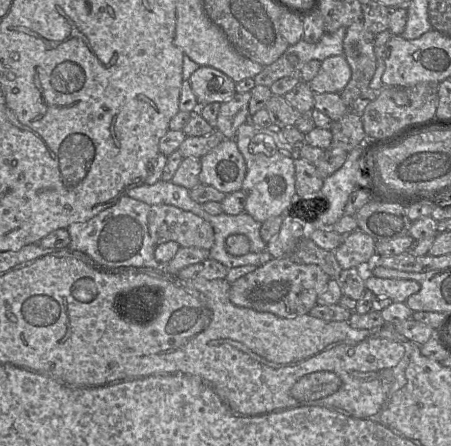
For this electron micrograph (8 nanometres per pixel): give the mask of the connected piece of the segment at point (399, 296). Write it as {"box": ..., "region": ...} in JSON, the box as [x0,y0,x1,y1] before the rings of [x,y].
{"box":[365,274,420,302],"region":[[[365,274],[365,287],[376,296],[384,296],[392,302],[406,302],[420,290],[420,284],[414,280],[378,278]]]}

